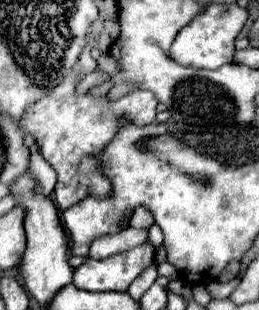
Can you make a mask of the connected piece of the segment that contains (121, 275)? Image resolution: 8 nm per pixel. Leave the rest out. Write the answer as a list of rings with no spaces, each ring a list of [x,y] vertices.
[[[146,242],[104,260],[88,258],[74,270],[74,286],[88,292],[126,292],[134,278],[154,264],[156,248]]]

